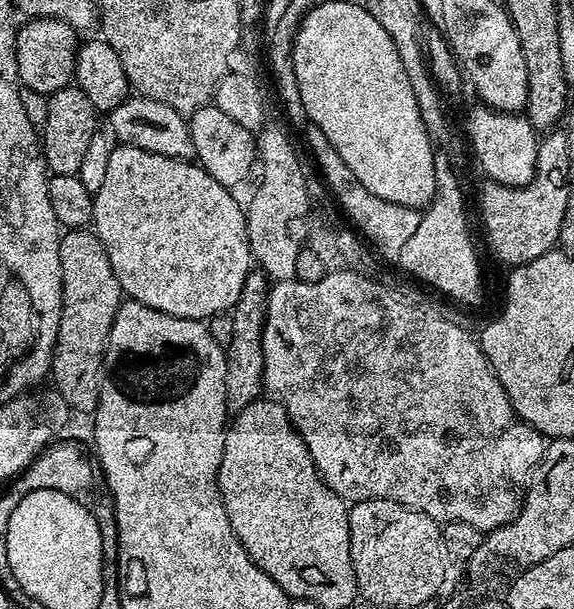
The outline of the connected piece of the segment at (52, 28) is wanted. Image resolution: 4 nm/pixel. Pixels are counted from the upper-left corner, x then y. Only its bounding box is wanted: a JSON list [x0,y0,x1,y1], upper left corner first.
[17,18,78,96]

